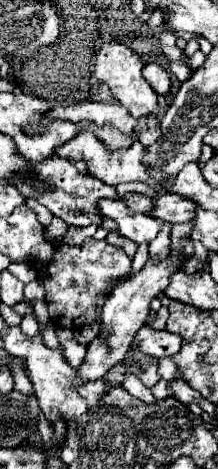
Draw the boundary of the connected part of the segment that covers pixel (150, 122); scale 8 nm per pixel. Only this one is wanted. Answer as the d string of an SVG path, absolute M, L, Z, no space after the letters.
M140 117L138 119L138 125L136 125L136 135L138 135L138 141L146 147L154 145L160 137L160 125L156 119L152 117Z

